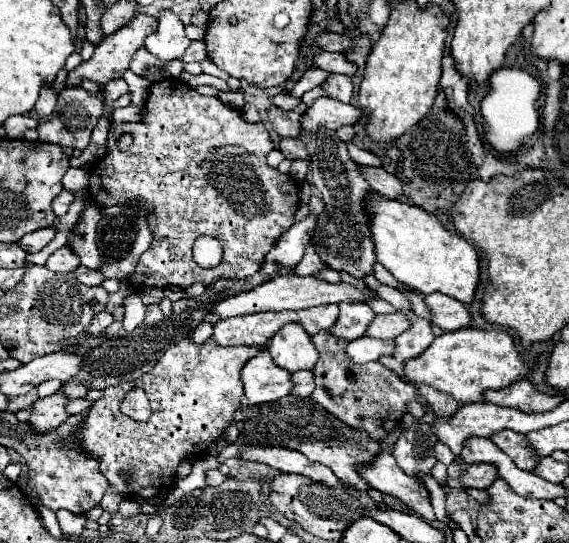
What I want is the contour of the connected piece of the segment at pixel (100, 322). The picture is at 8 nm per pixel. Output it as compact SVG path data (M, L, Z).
M100 312L98 316L94 316L94 320L92 320L92 324L90 324L90 328L88 328L88 334L92 334L92 336L100 336L110 324L112 324L112 314L110 312Z

